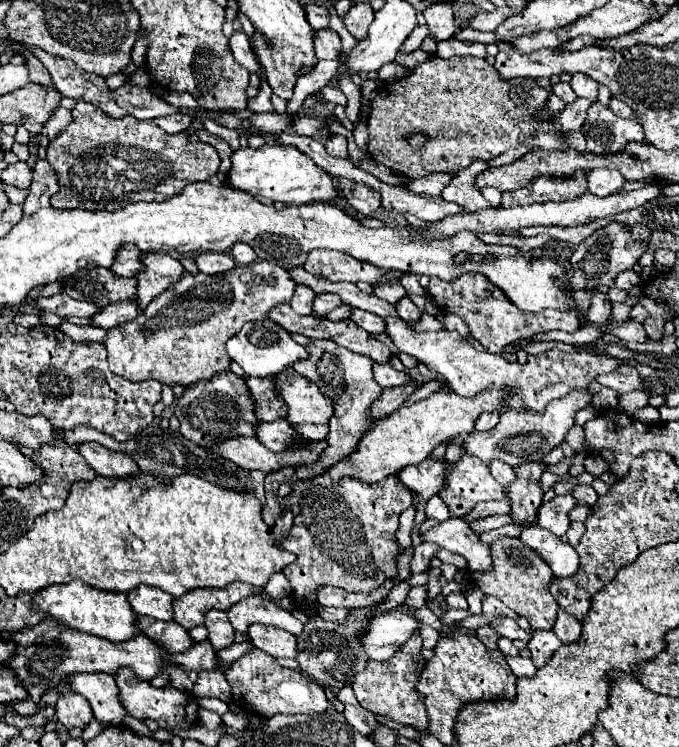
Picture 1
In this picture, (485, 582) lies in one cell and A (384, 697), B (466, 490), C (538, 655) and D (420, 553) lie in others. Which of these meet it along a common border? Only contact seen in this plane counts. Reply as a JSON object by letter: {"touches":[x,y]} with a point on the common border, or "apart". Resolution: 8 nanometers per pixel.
{"A":"apart","B":"apart","C":{"touches":[542,630]},"D":"apart"}

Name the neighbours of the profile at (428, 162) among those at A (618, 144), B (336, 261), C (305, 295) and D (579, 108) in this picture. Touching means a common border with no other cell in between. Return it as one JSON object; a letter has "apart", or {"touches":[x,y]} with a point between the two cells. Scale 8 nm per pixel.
{"A":{"touches":[584,139]},"B":"apart","C":"apart","D":{"touches":[559,131]}}

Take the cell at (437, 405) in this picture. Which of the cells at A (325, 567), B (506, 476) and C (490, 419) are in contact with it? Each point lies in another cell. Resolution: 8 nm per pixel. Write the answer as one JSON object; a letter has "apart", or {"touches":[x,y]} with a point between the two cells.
{"A":{"touches":[358,478]},"B":"apart","C":{"touches":[482,413]}}

